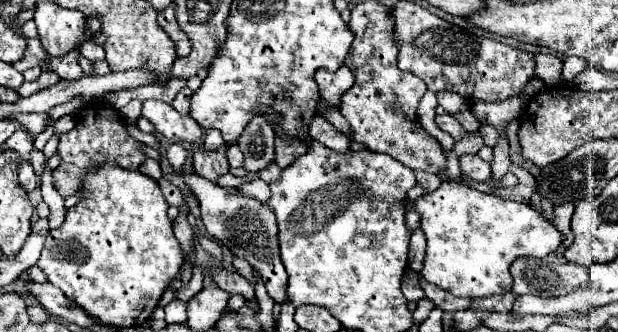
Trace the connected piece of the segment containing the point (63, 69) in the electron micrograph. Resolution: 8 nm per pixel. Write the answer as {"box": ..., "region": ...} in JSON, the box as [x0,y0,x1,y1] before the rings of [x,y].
{"box":[44,49,84,79],"region":[[[72,49],[70,53],[66,53],[62,57],[54,57],[54,55],[46,53],[44,65],[50,71],[58,73],[62,79],[76,79],[76,77],[84,75],[82,69],[80,69],[80,65],[78,65],[78,57],[80,57],[80,51],[78,49]]]}

